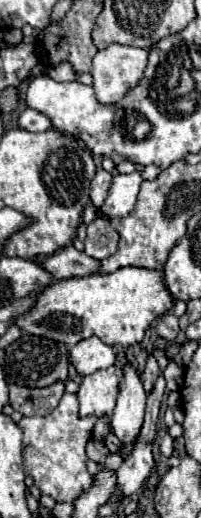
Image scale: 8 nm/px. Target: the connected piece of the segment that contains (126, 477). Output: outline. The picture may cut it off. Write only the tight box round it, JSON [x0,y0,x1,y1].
[116,374,166,498]

